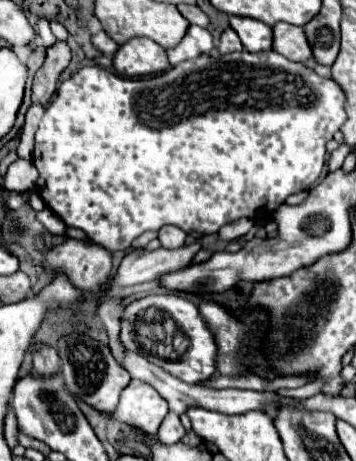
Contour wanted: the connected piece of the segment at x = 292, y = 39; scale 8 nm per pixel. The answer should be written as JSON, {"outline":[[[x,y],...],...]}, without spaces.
{"outline":[[[276,23],[272,29],[274,29],[274,47],[272,47],[274,51],[278,51],[290,61],[308,63],[310,59],[314,59],[312,47],[302,27],[290,23]]]}

